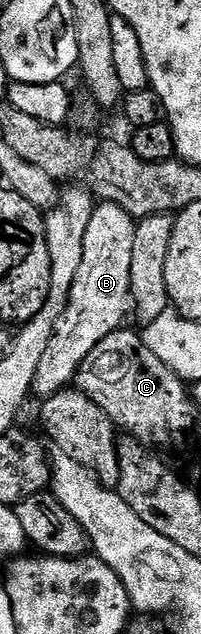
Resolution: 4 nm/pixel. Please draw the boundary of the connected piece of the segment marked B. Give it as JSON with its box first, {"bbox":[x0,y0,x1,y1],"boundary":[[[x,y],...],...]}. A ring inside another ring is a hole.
{"bbox":[33,201,136,399],"boundary":[[[108,201],[96,204],[93,219],[89,219],[89,231],[85,231],[85,255],[67,300],[67,310],[61,315],[53,339],[49,339],[49,347],[45,347],[45,356],[37,367],[33,393],[39,399],[52,397],[68,388],[93,347],[124,328],[126,321],[123,320],[133,309],[129,266],[133,260],[136,224],[136,218],[130,217],[121,207]]]}

